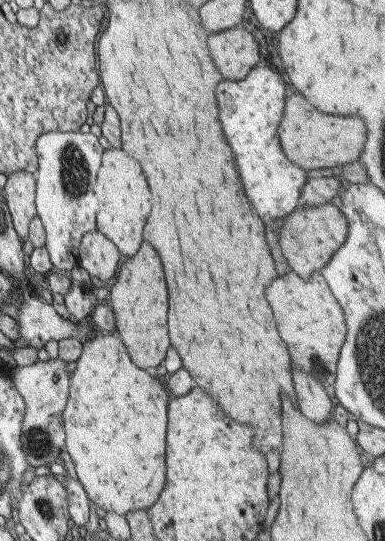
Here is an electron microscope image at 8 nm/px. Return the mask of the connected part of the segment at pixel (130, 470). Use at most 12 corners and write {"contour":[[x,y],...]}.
{"contour":[[116,334],[84,342],[62,418],[98,508],[158,500],[169,401]]}

